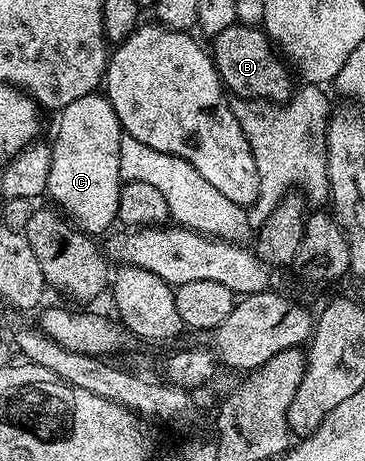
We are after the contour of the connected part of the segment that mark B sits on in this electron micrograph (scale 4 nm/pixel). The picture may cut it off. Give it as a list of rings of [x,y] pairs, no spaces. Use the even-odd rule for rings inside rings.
[[[236,21],[232,27],[221,29],[221,33],[210,40],[209,50],[223,86],[232,96],[239,95],[235,97],[240,100],[258,99],[272,103],[283,103],[291,98],[292,72],[281,58],[280,52],[267,38],[267,32],[258,26]]]

